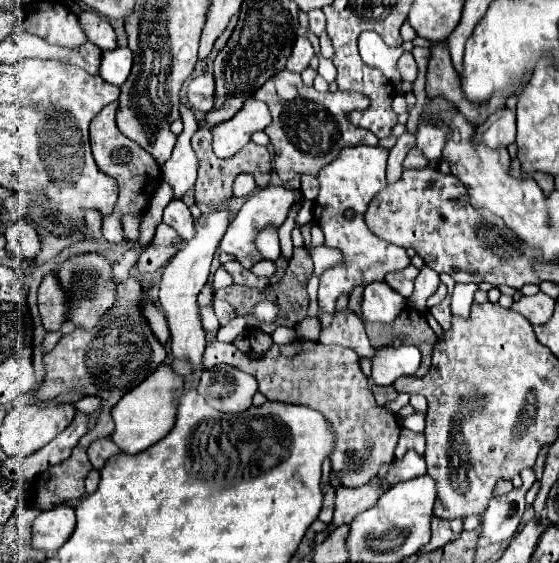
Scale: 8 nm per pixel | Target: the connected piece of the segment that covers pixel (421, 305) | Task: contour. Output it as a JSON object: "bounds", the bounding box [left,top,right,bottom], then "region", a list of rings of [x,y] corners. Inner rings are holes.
{"bounds":[407,266,439,312],"region":[[[423,266],[419,276],[415,278],[415,290],[413,290],[411,298],[407,300],[407,304],[411,308],[417,308],[417,310],[425,312],[427,310],[425,300],[437,290],[437,286],[439,286],[439,274],[435,274],[429,266]]]}

